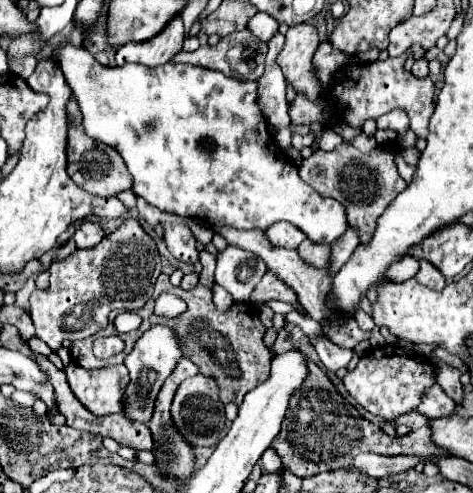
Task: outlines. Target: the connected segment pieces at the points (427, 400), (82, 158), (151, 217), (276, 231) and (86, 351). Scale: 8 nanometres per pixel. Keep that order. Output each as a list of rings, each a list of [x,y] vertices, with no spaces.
[[[432,385],[432,391],[428,391],[428,395],[424,395],[422,403],[418,405],[418,413],[430,419],[446,417],[452,415],[454,411],[456,411],[456,403],[452,403],[452,399],[438,385]]]
[[[72,99],[68,103],[68,119],[70,119],[70,127],[68,127],[68,175],[74,179],[74,183],[80,189],[84,189],[92,195],[98,195],[98,197],[116,197],[120,191],[132,189],[134,181],[132,181],[132,175],[128,173],[124,159],[120,159],[120,153],[114,147],[104,145],[100,141],[94,141],[86,135],[86,131],[82,127],[82,113],[80,113],[76,99]]]
[[[138,199],[138,213],[140,213],[140,217],[150,225],[150,227],[156,227],[158,225],[158,215],[160,215],[160,209],[156,209],[156,207],[152,207],[148,201],[144,201],[144,199]]]
[[[276,223],[266,229],[266,235],[272,245],[276,247],[286,247],[286,249],[298,249],[298,245],[306,239],[306,235],[292,223]]]
[[[92,337],[90,339],[82,339],[82,341],[74,341],[72,343],[72,359],[82,365],[84,369],[100,369],[100,367],[106,367],[106,365],[112,365],[110,359],[96,359],[94,353],[92,353]]]

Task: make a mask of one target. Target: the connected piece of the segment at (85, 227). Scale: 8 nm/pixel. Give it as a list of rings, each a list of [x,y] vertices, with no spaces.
[[[84,221],[76,233],[74,233],[74,241],[76,241],[76,247],[78,249],[90,249],[90,247],[96,247],[104,237],[104,231],[100,229],[98,221]]]

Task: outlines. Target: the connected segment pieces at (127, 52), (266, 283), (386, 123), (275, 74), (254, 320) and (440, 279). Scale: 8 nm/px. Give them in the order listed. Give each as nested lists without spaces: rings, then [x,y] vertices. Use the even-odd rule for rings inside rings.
[[[176,15],[172,23],[168,23],[158,35],[154,35],[148,41],[140,43],[126,43],[124,47],[118,49],[116,53],[116,63],[142,63],[146,67],[158,67],[162,63],[168,63],[172,55],[182,51],[182,41],[184,41],[184,25],[182,25],[182,15]]]
[[[266,271],[262,281],[256,285],[252,291],[252,301],[254,303],[266,303],[270,299],[278,299],[284,303],[290,303],[298,313],[304,313],[304,307],[298,303],[294,289],[290,289],[282,279],[278,279],[272,271]]]
[[[390,111],[388,115],[382,115],[376,123],[378,123],[378,129],[392,129],[400,135],[410,129],[410,119],[408,115],[404,115],[404,111]]]
[[[278,33],[276,39],[268,41],[268,53],[265,61],[265,71],[258,80],[258,103],[270,125],[278,127],[274,135],[280,149],[292,149],[292,129],[288,117],[288,101],[286,101],[286,79],[281,68],[276,63],[278,53],[284,47],[284,35]]]
[[[160,275],[156,279],[156,285],[154,285],[154,295],[152,299],[140,309],[136,311],[140,317],[142,317],[142,325],[136,329],[136,331],[130,331],[130,333],[124,333],[124,355],[128,355],[134,347],[134,343],[144,335],[144,331],[148,331],[152,325],[166,325],[170,327],[178,341],[180,341],[180,349],[182,349],[182,355],[188,357],[192,363],[198,365],[198,369],[204,373],[204,375],[210,375],[214,377],[218,383],[220,383],[220,399],[222,401],[232,401],[236,405],[242,403],[244,395],[248,391],[252,390],[258,383],[262,383],[262,379],[268,377],[268,371],[270,371],[270,359],[272,355],[276,353],[284,353],[284,351],[290,351],[294,345],[290,343],[288,339],[288,331],[282,329],[276,337],[276,343],[270,349],[266,349],[262,337],[264,337],[264,327],[258,319],[258,309],[254,303],[234,303],[230,307],[230,311],[226,313],[220,313],[214,303],[212,303],[212,291],[208,291],[208,287],[204,285],[196,285],[194,289],[190,291],[184,291],[182,287],[174,287],[170,281],[168,281],[168,275]],[[160,293],[174,293],[178,295],[180,299],[186,301],[188,309],[170,319],[170,317],[158,317],[154,315],[154,301]]]
[[[420,261],[420,271],[416,273],[416,281],[436,291],[440,291],[446,285],[444,275],[440,275],[440,271],[436,271],[436,267],[432,267],[432,263],[428,261]]]

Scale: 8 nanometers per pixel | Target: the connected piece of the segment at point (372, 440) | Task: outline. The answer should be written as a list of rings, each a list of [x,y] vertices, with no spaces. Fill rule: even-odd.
[[[308,361],[308,379],[304,381],[304,387],[296,391],[296,397],[292,397],[290,409],[284,417],[282,431],[274,439],[272,447],[282,457],[282,465],[292,471],[298,477],[310,477],[324,471],[336,471],[342,467],[350,467],[354,457],[358,453],[376,453],[376,455],[446,455],[448,451],[438,449],[430,441],[428,427],[414,429],[408,435],[402,437],[390,437],[386,435],[376,423],[362,419],[358,415],[358,409],[348,403],[330,377],[312,361]]]

